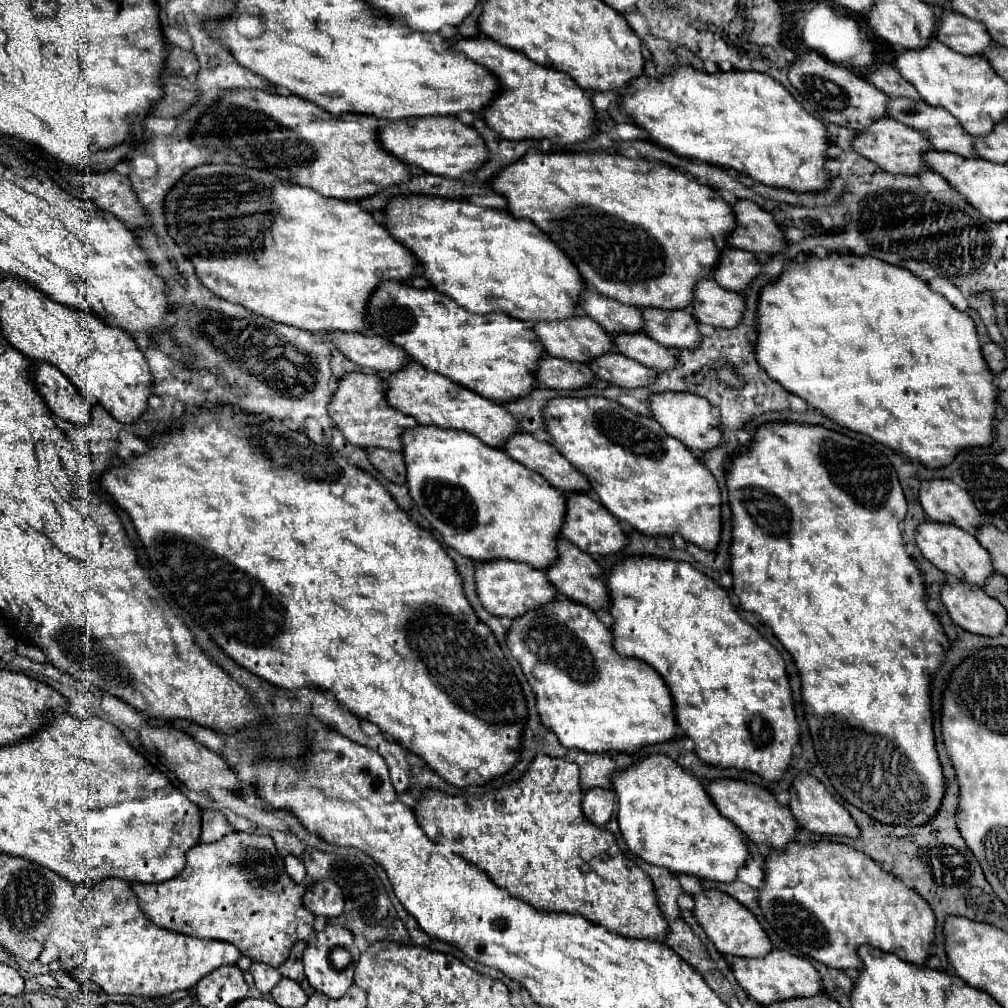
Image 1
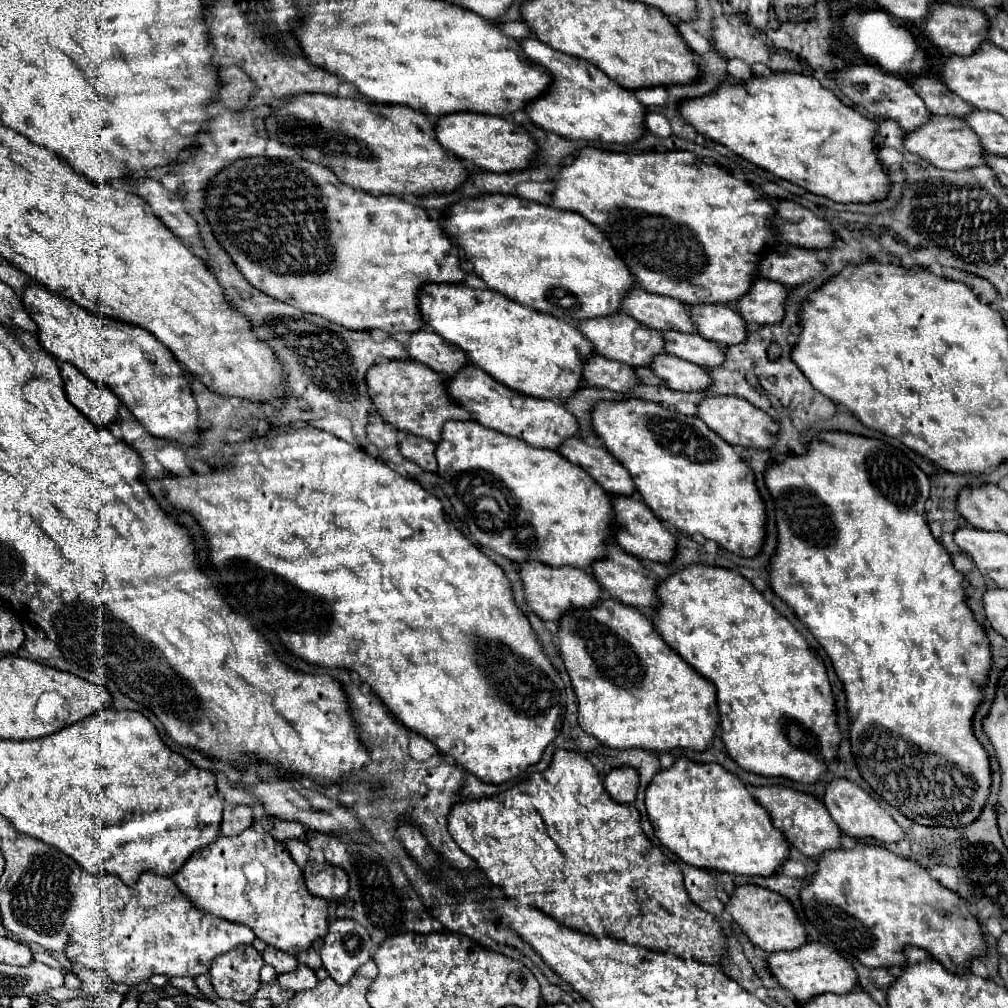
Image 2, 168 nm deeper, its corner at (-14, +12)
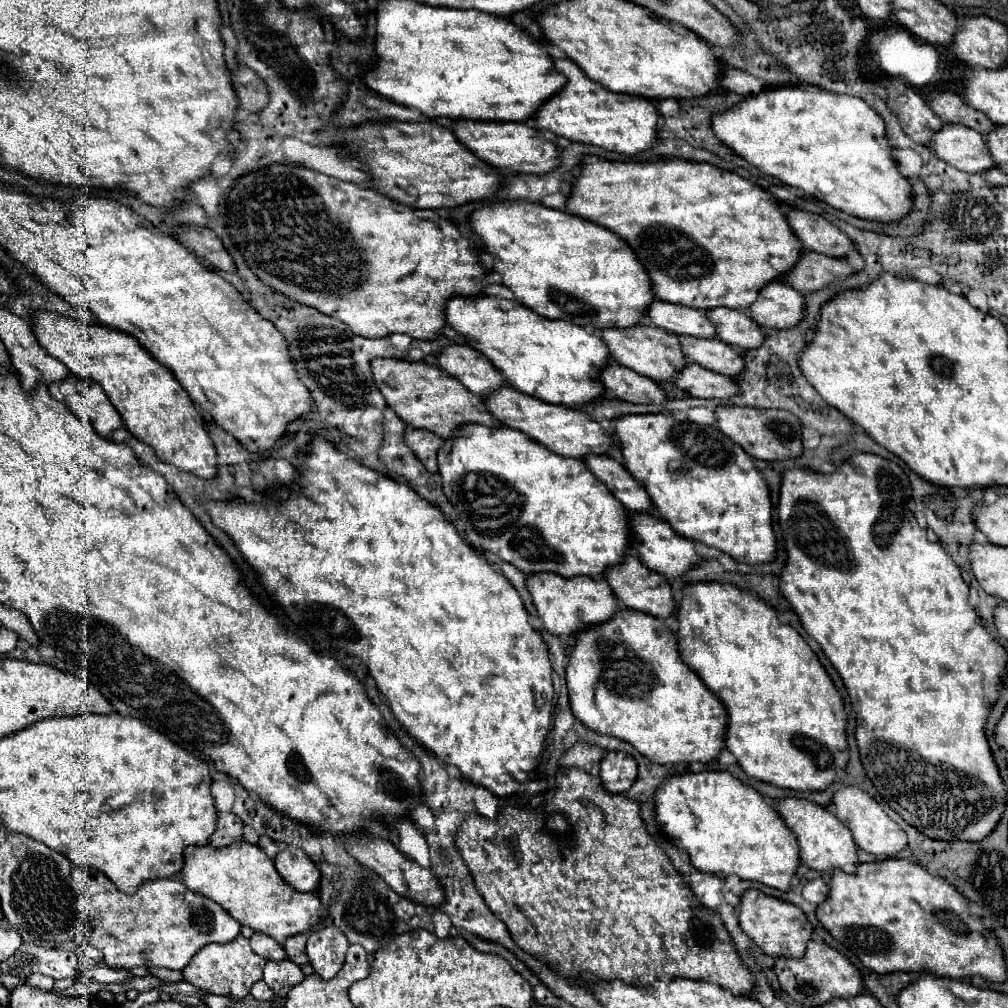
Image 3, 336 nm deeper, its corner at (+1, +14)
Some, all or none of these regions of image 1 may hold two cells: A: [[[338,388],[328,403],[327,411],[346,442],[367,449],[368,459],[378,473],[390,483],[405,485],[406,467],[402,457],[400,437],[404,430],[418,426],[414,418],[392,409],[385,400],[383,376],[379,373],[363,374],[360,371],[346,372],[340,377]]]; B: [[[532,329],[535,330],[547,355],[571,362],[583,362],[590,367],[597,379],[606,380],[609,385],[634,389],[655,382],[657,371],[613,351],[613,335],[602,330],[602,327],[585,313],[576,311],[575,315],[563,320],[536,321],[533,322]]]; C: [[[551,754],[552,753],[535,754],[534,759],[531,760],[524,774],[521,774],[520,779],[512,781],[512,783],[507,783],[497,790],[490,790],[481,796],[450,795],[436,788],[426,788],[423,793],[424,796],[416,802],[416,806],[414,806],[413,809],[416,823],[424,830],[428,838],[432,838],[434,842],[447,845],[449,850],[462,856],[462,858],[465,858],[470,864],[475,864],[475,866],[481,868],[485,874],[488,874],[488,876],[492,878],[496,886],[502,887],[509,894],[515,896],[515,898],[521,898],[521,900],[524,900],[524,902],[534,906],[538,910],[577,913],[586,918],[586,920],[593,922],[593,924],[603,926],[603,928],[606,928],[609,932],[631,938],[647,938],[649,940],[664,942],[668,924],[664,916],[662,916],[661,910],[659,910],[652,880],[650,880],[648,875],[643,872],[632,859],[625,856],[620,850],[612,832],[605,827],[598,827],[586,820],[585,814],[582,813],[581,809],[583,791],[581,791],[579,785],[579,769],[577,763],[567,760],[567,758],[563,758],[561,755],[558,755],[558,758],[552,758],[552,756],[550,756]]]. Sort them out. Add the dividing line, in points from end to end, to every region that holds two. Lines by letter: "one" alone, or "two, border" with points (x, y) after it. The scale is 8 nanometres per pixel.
A: two, border (367, 449), (381, 447), (400, 451)
B: two, border (612, 351), (601, 353), (584, 362)
C: one

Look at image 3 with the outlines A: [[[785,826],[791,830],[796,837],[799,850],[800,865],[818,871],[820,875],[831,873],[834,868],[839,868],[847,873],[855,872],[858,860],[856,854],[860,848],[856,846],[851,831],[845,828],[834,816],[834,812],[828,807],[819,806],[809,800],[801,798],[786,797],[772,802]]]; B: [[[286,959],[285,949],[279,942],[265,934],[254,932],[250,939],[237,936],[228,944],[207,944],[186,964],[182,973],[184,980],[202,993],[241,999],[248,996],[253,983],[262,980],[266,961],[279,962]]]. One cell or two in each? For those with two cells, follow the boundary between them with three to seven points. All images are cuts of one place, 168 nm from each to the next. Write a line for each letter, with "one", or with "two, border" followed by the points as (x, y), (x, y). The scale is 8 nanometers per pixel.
A: one
B: two, border (250, 939), (250, 947), (265, 961)

